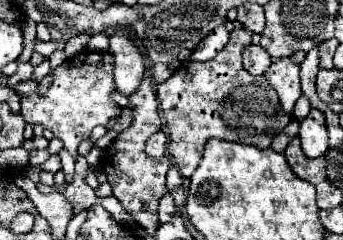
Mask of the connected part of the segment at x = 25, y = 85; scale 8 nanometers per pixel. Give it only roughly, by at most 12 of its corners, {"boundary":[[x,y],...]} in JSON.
{"boundary":[[83,51],[47,93],[17,83],[21,115],[77,159],[91,129],[119,115],[109,53]]}

